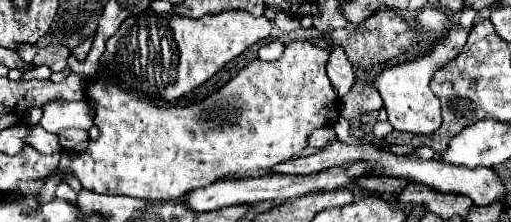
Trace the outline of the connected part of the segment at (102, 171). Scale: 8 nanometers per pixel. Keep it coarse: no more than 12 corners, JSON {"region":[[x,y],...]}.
{"region":[[285,44],[167,108],[100,76],[85,190],[177,200],[301,156],[331,50]]}

